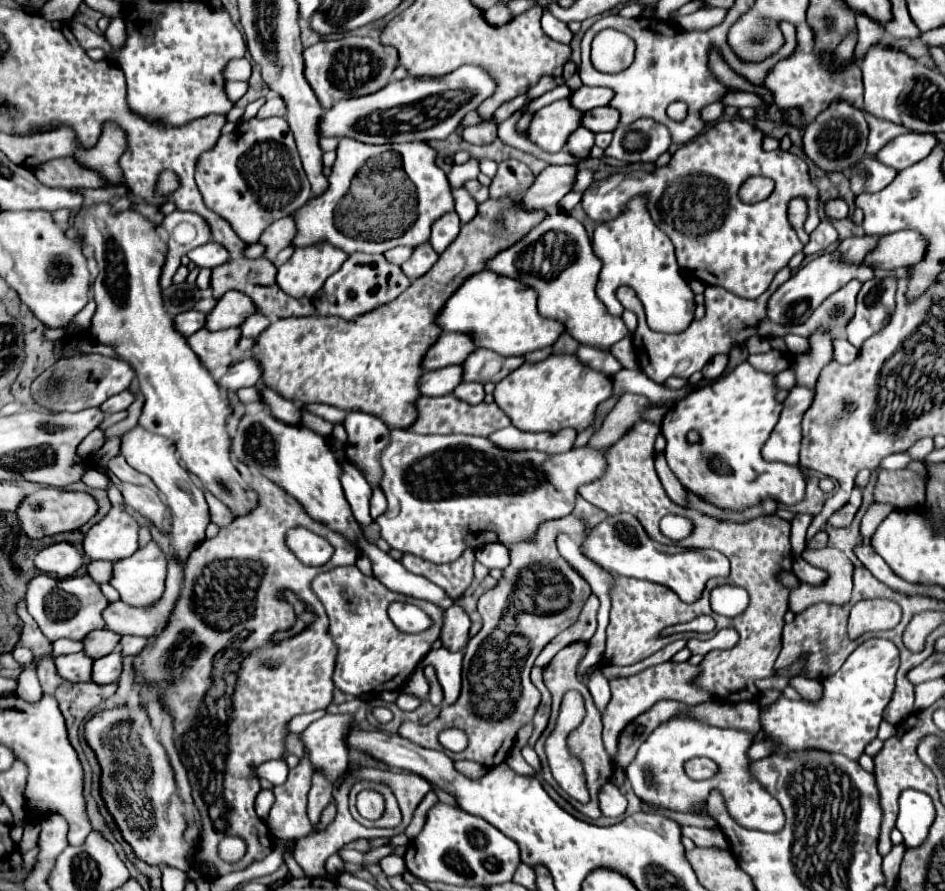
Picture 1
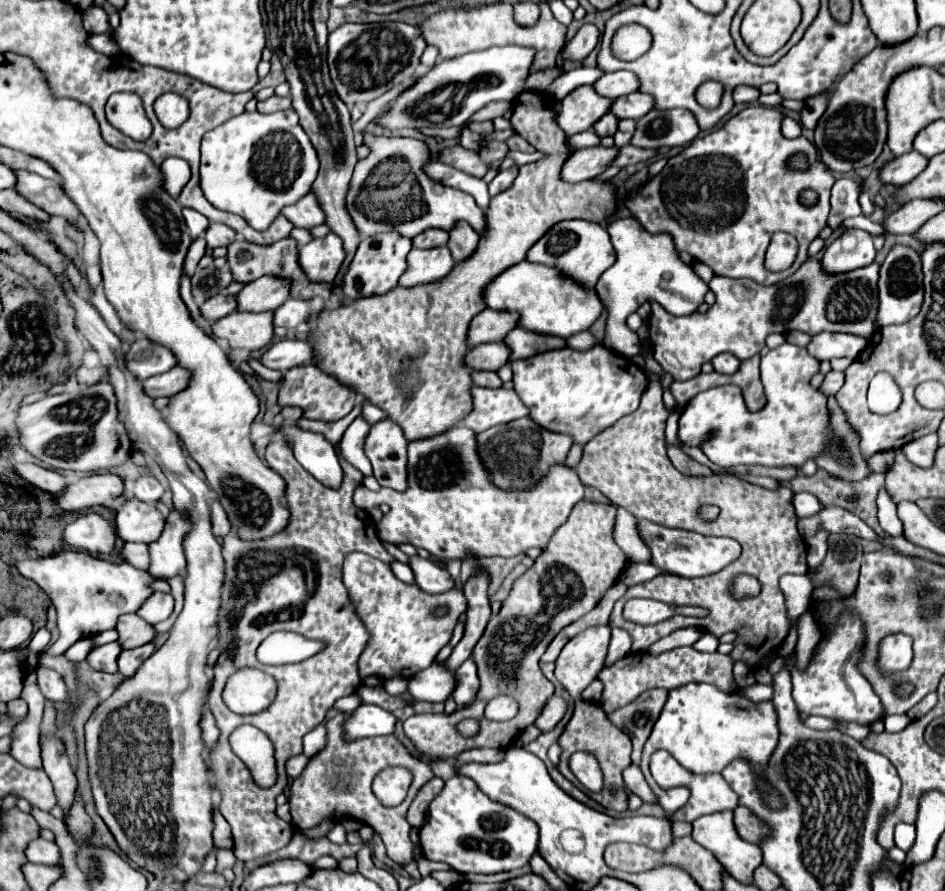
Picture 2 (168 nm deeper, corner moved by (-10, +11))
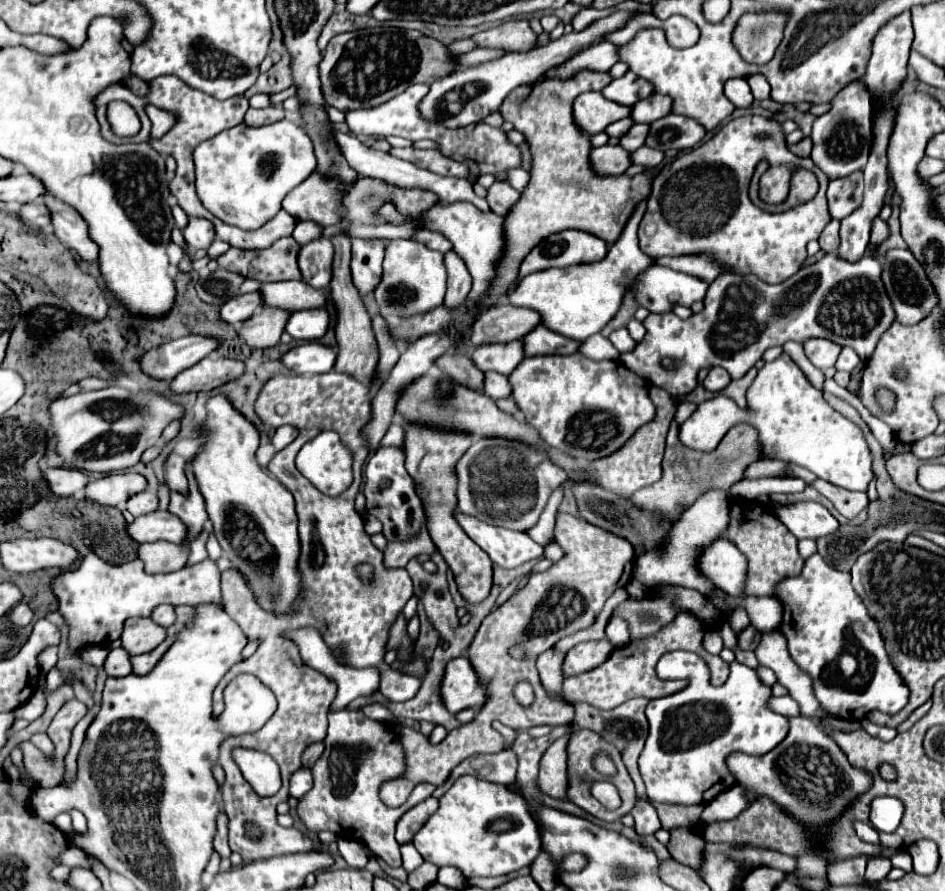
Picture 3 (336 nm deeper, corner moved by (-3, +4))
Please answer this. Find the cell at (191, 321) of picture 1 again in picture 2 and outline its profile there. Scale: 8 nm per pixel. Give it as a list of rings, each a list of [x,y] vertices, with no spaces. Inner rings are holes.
[[[216,295],[216,297],[210,297],[202,305],[202,315],[210,321],[222,319],[224,315],[230,315],[232,311],[236,311],[236,297],[234,295]]]

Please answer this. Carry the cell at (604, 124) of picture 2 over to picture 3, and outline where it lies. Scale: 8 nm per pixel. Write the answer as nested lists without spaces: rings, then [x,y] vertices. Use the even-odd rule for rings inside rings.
[[[621,118],[621,120],[613,122],[613,124],[609,124],[609,126],[605,128],[605,132],[607,132],[607,136],[619,138],[621,134],[625,134],[625,132],[629,130],[629,124],[633,124],[633,120],[631,120],[631,118]]]

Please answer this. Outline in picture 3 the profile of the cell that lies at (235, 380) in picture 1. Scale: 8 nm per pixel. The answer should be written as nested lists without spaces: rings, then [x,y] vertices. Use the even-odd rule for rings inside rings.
[[[307,342],[307,344],[291,348],[279,360],[285,368],[289,368],[297,374],[313,376],[313,374],[331,370],[331,366],[335,364],[335,352],[329,346],[323,346],[317,342]]]

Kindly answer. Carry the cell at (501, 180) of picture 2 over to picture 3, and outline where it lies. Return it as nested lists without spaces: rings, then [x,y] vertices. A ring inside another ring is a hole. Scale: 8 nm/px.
[[[495,182],[489,190],[487,190],[487,202],[491,206],[491,212],[495,214],[507,214],[509,208],[513,206],[513,202],[517,202],[519,192],[509,184],[509,182]]]

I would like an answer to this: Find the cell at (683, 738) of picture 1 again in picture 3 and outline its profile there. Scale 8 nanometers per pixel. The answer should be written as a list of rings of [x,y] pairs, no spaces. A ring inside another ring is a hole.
[[[735,660],[731,662],[731,674],[723,686],[711,686],[707,680],[693,678],[689,680],[687,688],[671,696],[651,700],[647,706],[649,738],[639,756],[641,776],[647,786],[649,800],[663,802],[663,804],[687,804],[687,806],[705,804],[705,802],[711,802],[717,794],[721,794],[725,788],[731,788],[733,778],[725,778],[725,776],[731,776],[725,766],[727,754],[731,754],[733,750],[741,750],[745,754],[761,756],[773,750],[789,730],[787,718],[767,708],[769,696],[771,696],[771,688],[757,678],[755,670]]]

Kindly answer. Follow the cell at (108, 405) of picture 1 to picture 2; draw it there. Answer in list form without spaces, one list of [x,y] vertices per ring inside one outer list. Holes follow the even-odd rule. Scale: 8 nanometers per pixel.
[[[174,367],[162,375],[142,381],[142,387],[154,399],[156,397],[172,397],[172,395],[178,395],[188,385],[188,379],[192,379],[192,373],[188,369]]]

